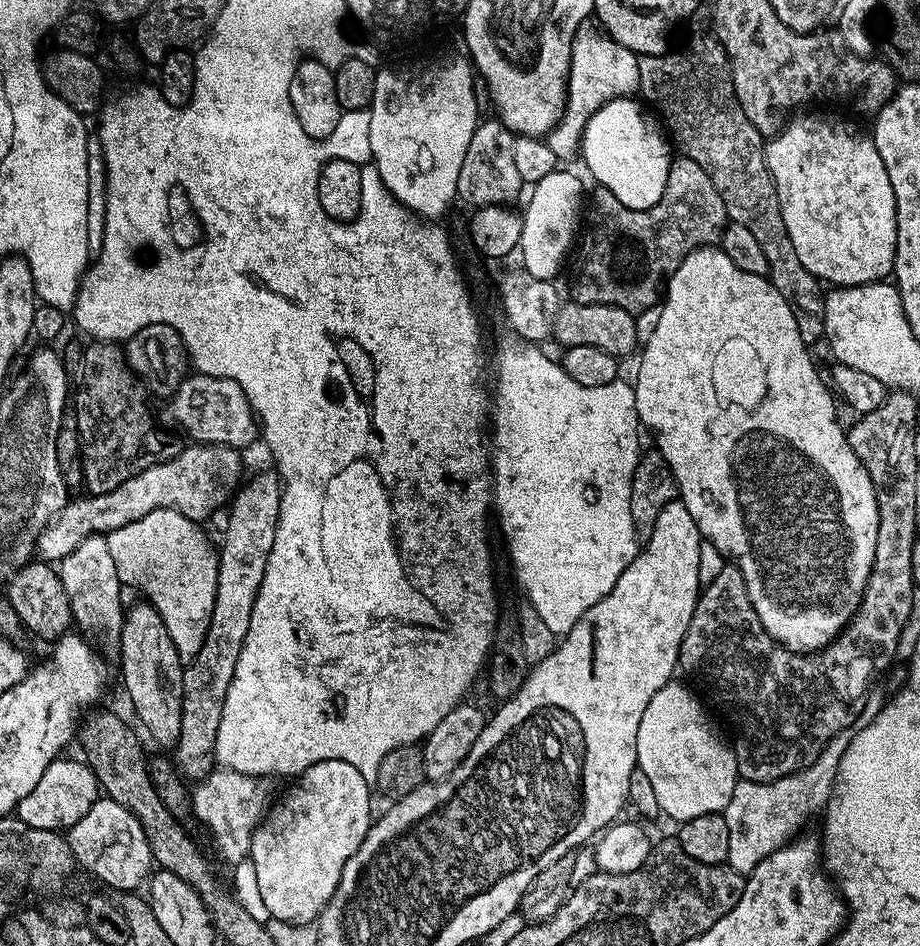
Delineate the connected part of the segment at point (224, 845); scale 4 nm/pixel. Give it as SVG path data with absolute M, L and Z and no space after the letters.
M228 768L221 772L213 770L190 792L190 812L208 827L208 832L216 843L217 854L229 866L249 859L252 836L256 833L256 827L262 823L273 799L272 792L268 789L269 781L257 776L243 776L242 773L231 772Z

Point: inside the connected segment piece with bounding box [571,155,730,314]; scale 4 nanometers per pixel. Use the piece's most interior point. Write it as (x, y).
(626, 260)

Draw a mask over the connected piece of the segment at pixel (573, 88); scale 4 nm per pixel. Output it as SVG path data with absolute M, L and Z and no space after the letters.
M595 23L578 26L572 39L572 69L568 72L568 100L564 104L562 118L548 133L546 139L554 150L557 161L564 162L580 150L580 136L586 122L606 102L623 96L631 97L640 87L640 57L614 42L608 33Z

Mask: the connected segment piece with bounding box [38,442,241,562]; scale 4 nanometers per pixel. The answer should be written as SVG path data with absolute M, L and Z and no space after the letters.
M189 443L180 453L161 464L142 470L134 478L122 482L106 494L83 494L69 499L64 509L53 518L52 523L40 532L38 556L44 562L59 562L70 554L79 543L91 536L99 536L118 530L150 510L173 508L178 514L197 522L203 522L215 508L229 499L228 491L240 476L241 453L227 444Z

